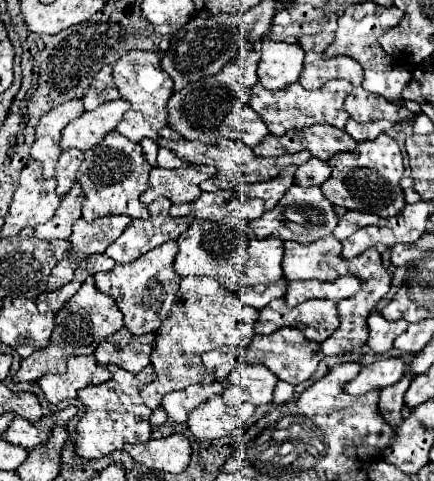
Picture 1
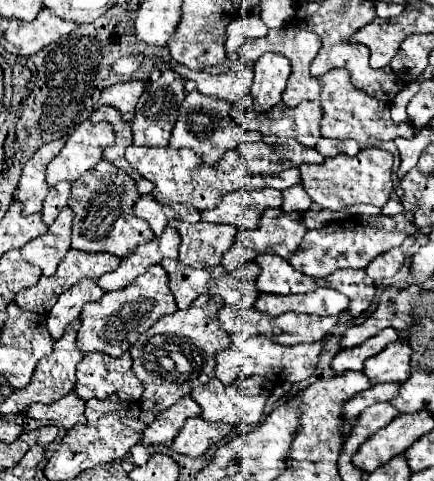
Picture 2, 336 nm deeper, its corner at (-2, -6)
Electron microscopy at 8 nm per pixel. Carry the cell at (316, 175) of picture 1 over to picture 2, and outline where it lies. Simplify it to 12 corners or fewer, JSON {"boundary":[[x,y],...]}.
{"boundary":[[303,185],[283,191],[281,209],[287,213],[307,211],[313,199]]}

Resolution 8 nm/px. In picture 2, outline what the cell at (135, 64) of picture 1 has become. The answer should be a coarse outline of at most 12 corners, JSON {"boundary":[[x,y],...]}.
{"boundary":[[119,81],[101,91],[99,105],[119,107],[131,123],[145,81]]}

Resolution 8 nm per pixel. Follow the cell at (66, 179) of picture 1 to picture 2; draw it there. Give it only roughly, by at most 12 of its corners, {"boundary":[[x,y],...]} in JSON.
{"boundary":[[61,181],[43,203],[43,223],[51,225],[67,205],[71,183]]}

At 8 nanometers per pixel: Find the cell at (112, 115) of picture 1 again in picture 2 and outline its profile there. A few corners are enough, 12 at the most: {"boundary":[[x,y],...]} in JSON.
{"boundary":[[83,121],[47,165],[49,187],[75,181],[115,141],[111,123]]}

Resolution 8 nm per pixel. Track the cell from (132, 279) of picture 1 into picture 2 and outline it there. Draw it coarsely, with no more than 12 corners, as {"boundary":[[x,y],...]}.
{"boundary":[[167,271],[89,301],[79,349],[119,357],[175,313]]}

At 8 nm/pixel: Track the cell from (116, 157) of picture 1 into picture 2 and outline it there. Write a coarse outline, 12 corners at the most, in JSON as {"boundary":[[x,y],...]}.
{"boundary":[[99,161],[71,187],[73,249],[151,241],[137,183]]}

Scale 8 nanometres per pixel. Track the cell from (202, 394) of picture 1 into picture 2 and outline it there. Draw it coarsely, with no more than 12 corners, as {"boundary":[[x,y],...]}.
{"boundary":[[189,395],[145,427],[141,445],[173,441],[201,407]]}

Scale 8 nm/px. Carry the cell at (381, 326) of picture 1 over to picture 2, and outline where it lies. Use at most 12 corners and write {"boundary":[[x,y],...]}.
{"boundary":[[387,327],[365,343],[343,349],[331,367],[363,371],[369,357],[397,341],[397,331]]}

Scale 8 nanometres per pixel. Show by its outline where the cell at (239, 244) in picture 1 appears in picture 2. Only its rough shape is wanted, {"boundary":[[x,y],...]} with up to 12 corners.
{"boundary":[[163,259],[179,309],[201,293],[225,305],[253,307],[255,281],[239,281],[223,265],[187,267]]}

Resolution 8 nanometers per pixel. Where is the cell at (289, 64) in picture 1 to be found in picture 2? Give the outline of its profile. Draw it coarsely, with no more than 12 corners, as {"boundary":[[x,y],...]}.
{"boundary":[[285,55],[255,61],[251,95],[257,111],[281,101],[291,75]]}

